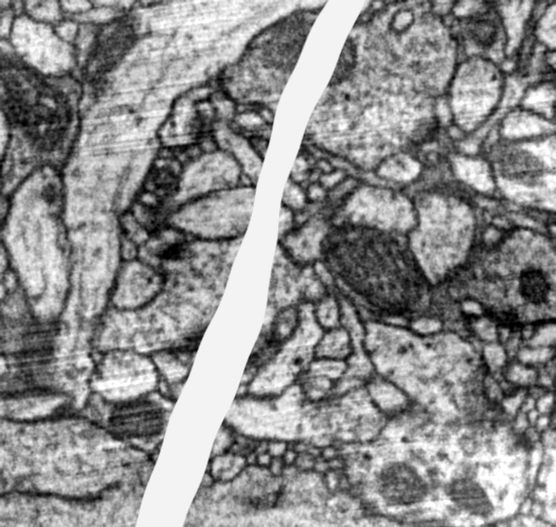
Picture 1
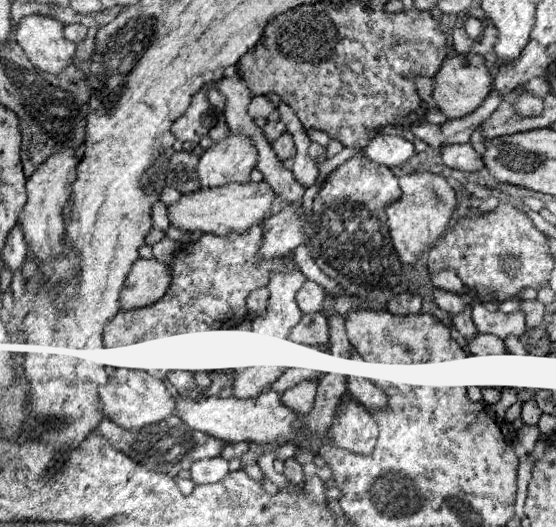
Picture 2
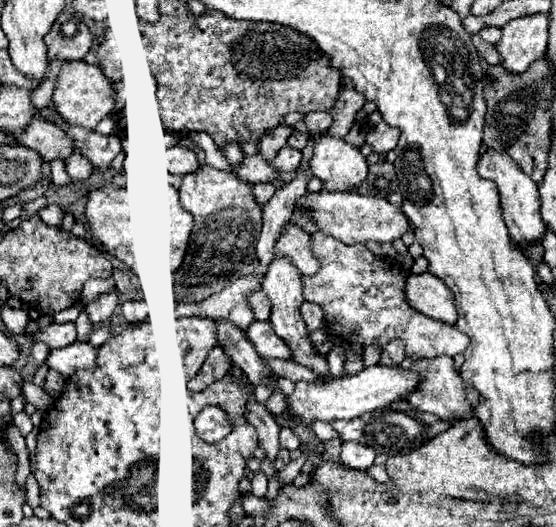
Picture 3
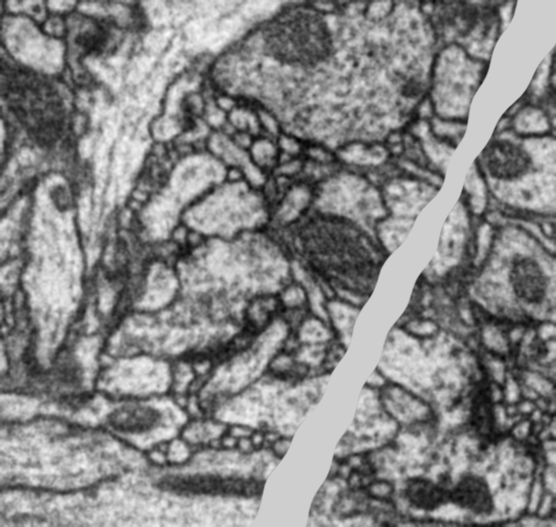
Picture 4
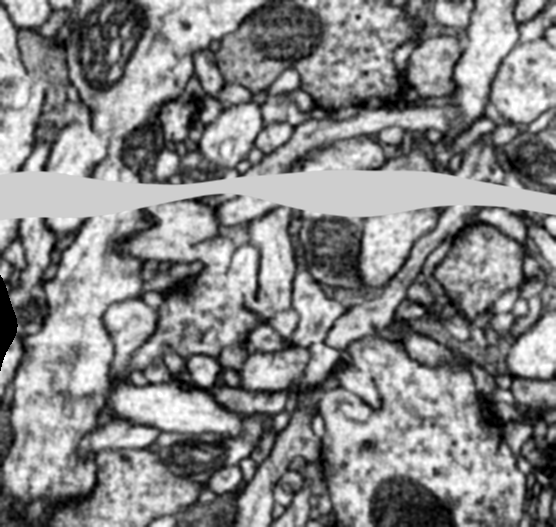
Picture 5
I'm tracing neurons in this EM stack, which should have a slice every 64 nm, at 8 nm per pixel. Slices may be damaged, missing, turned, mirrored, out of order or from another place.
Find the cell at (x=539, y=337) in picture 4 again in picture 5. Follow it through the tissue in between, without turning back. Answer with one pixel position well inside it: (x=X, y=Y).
(x=455, y=326)

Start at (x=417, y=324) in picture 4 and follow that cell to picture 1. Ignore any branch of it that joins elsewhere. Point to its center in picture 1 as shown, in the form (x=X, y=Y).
(x=426, y=325)

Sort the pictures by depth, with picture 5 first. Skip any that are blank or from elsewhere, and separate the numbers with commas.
5, 3, 2, 1, 4

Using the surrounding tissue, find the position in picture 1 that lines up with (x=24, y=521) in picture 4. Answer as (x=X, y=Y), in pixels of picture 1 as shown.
(x=33, y=525)

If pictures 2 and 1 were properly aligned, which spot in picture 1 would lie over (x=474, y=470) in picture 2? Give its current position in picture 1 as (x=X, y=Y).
(x=484, y=459)

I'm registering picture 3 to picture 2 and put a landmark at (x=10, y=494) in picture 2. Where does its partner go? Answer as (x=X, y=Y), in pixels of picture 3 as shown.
(x=555, y=471)

